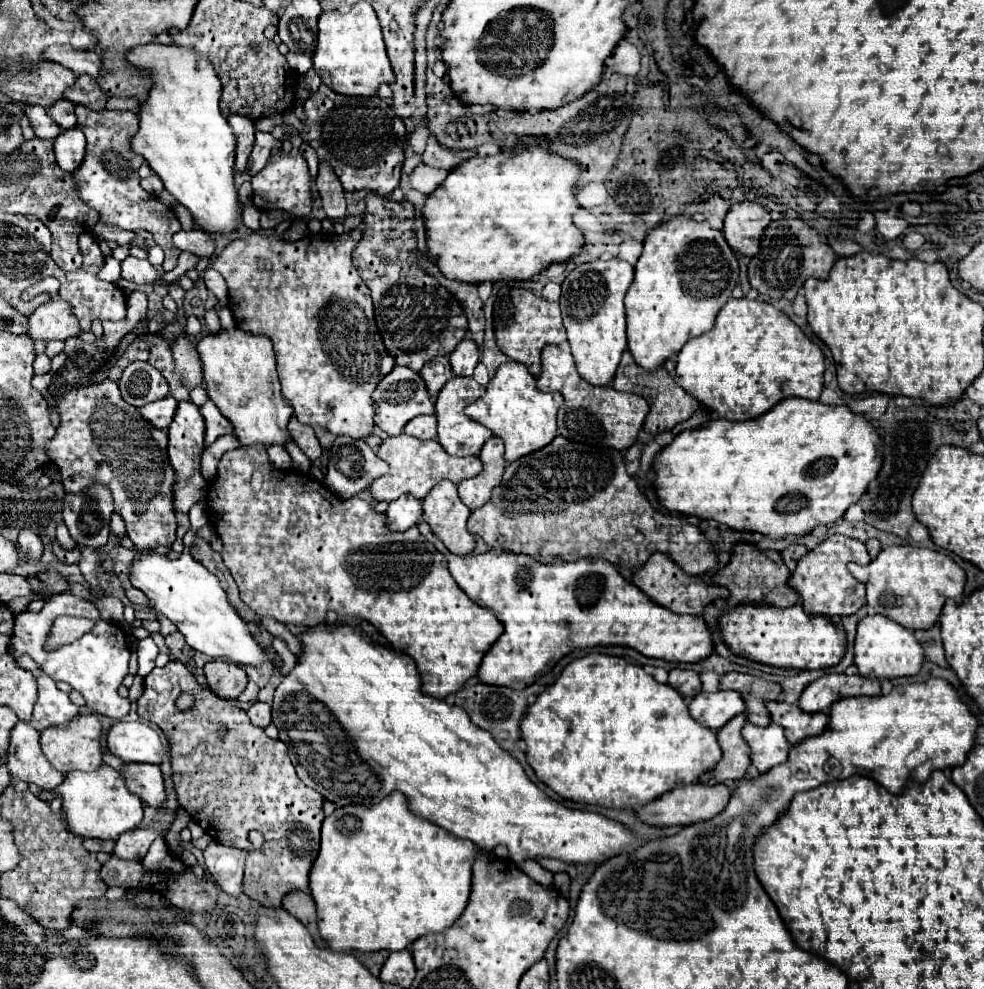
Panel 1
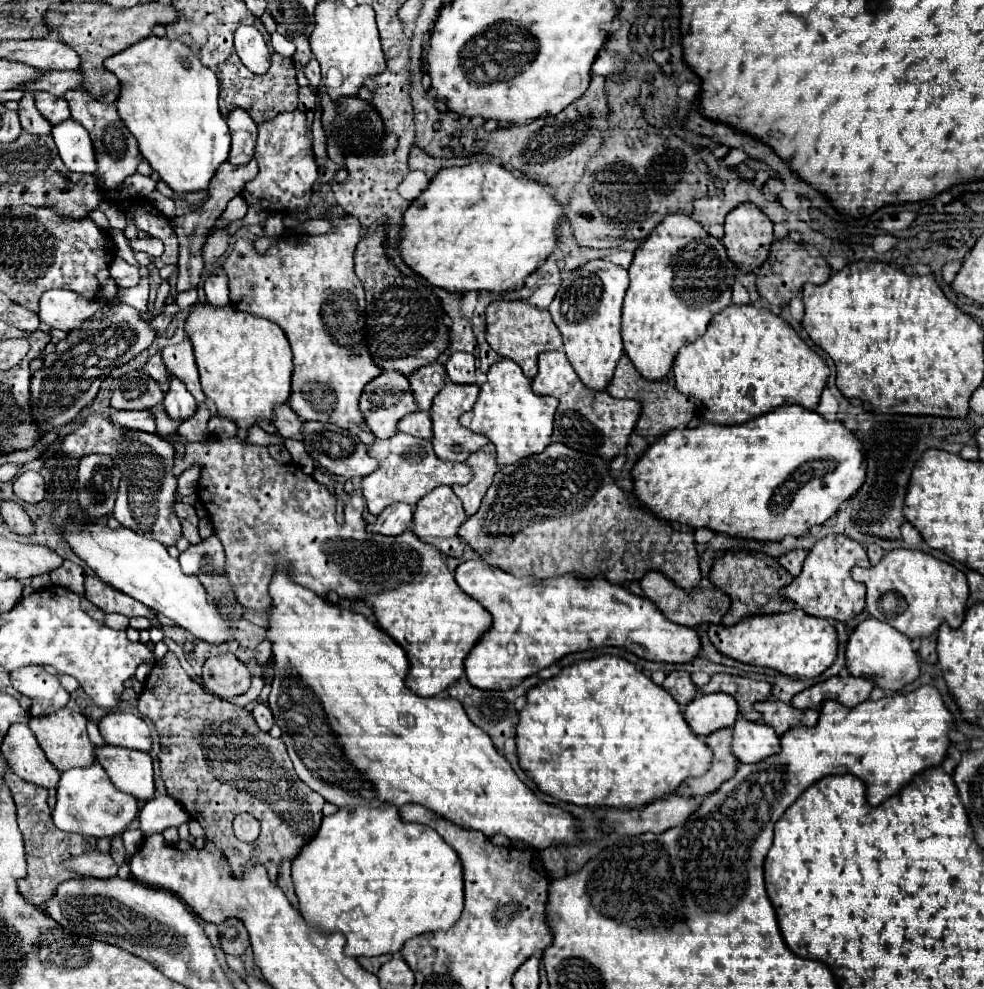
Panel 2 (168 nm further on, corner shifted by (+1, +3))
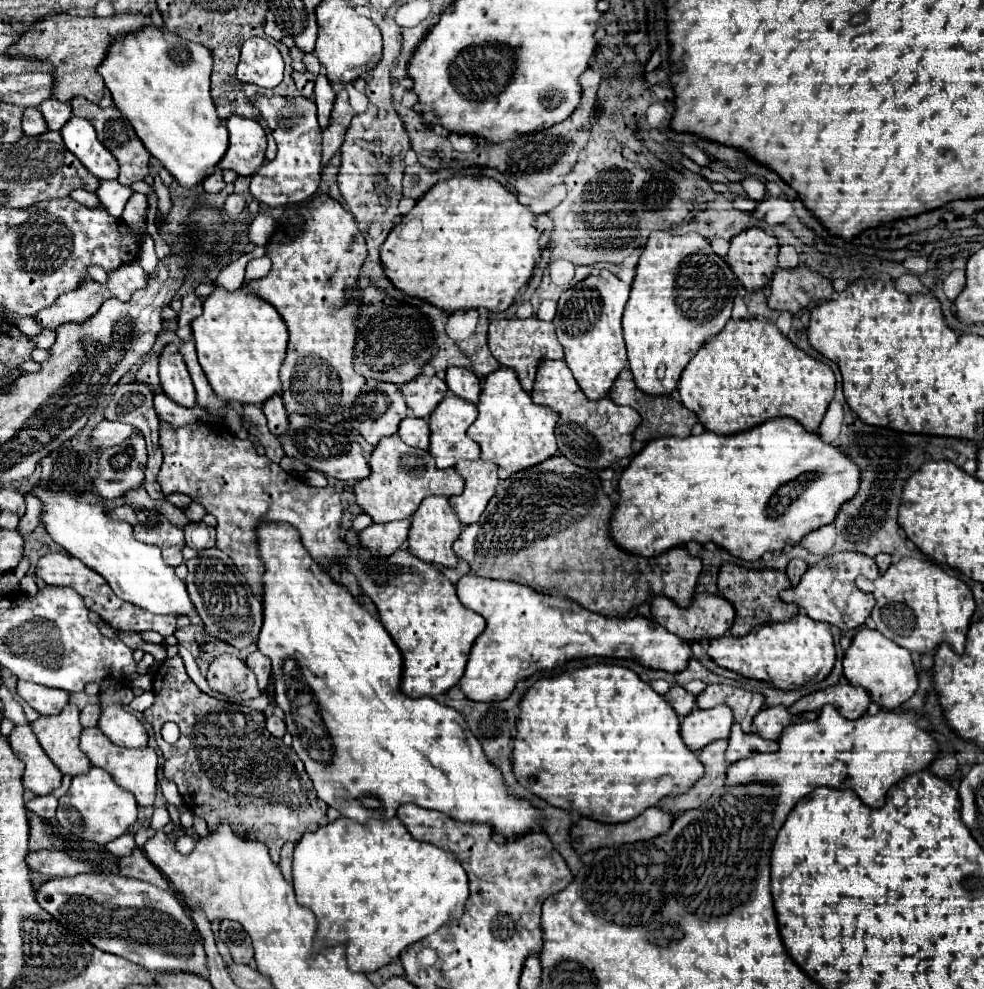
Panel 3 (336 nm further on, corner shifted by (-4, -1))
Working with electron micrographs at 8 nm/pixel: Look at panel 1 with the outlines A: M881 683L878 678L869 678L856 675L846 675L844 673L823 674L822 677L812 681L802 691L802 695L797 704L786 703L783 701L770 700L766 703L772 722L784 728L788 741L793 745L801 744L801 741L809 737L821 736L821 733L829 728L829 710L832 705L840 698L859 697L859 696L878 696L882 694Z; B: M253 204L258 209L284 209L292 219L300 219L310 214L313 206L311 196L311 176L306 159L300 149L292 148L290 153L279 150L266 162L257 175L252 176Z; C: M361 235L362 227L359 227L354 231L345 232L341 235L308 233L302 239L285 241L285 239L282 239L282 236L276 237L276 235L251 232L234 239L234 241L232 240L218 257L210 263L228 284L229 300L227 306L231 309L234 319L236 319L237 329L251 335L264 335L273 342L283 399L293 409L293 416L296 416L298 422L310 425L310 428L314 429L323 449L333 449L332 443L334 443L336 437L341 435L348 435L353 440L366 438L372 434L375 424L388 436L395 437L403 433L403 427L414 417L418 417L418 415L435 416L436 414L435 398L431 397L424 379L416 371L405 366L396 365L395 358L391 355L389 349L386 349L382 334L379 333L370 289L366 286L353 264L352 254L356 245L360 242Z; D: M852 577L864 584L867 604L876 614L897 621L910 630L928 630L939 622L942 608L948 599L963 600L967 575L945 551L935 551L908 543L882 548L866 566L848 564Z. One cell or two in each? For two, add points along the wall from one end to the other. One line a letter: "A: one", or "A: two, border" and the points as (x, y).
A: two, border (797, 703), (807, 712), (825, 711), (827, 713)
B: one
C: two, border (395, 364), (377, 383), (371, 396), (374, 410), (372, 419), (375, 423)
D: one

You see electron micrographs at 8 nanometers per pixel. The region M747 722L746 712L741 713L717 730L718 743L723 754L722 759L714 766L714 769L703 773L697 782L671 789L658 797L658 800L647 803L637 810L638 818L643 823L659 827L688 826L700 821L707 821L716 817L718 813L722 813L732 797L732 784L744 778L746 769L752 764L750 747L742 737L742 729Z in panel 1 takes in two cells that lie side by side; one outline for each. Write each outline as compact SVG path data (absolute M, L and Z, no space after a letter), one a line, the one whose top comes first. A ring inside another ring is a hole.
M746 712L741 713L717 730L718 743L723 753L722 759L714 769L703 773L697 782L707 785L718 783L732 785L744 778L746 769L752 764L750 747L742 737L742 729L747 722Z
M695 782L689 785L682 785L671 789L658 797L658 800L647 803L644 807L637 810L638 818L643 823L659 827L671 827L674 825L688 826L700 821L707 821L716 817L718 813L724 811L732 797L732 785L718 783L717 785L707 785Z

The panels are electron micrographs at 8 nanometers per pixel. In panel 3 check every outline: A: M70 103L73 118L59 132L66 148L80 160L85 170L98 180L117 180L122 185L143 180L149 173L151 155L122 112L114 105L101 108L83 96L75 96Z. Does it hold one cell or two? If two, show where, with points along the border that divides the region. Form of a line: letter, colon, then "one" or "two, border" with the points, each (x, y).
A: two, border (73, 116), (81, 116), (91, 123), (97, 139), (117, 162), (117, 179)

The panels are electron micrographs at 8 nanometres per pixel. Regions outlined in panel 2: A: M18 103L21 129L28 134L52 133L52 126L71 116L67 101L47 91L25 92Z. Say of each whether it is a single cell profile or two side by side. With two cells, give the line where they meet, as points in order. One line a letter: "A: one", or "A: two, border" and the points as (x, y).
A: two, border (33, 93), (36, 109), (52, 125)

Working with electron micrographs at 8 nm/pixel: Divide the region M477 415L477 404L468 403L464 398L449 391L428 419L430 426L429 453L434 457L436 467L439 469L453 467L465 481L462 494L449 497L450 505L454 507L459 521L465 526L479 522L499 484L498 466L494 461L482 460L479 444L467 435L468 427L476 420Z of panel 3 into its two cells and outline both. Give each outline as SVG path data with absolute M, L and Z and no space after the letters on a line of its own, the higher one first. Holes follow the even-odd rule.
M449 391L434 412L429 417L430 445L429 453L434 457L436 467L439 469L452 468L461 460L481 459L481 448L472 438L468 437L468 427L476 420L478 415L477 404L467 402Z
M461 460L454 466L465 481L462 494L449 497L459 521L469 526L479 522L499 484L498 466L494 461Z

